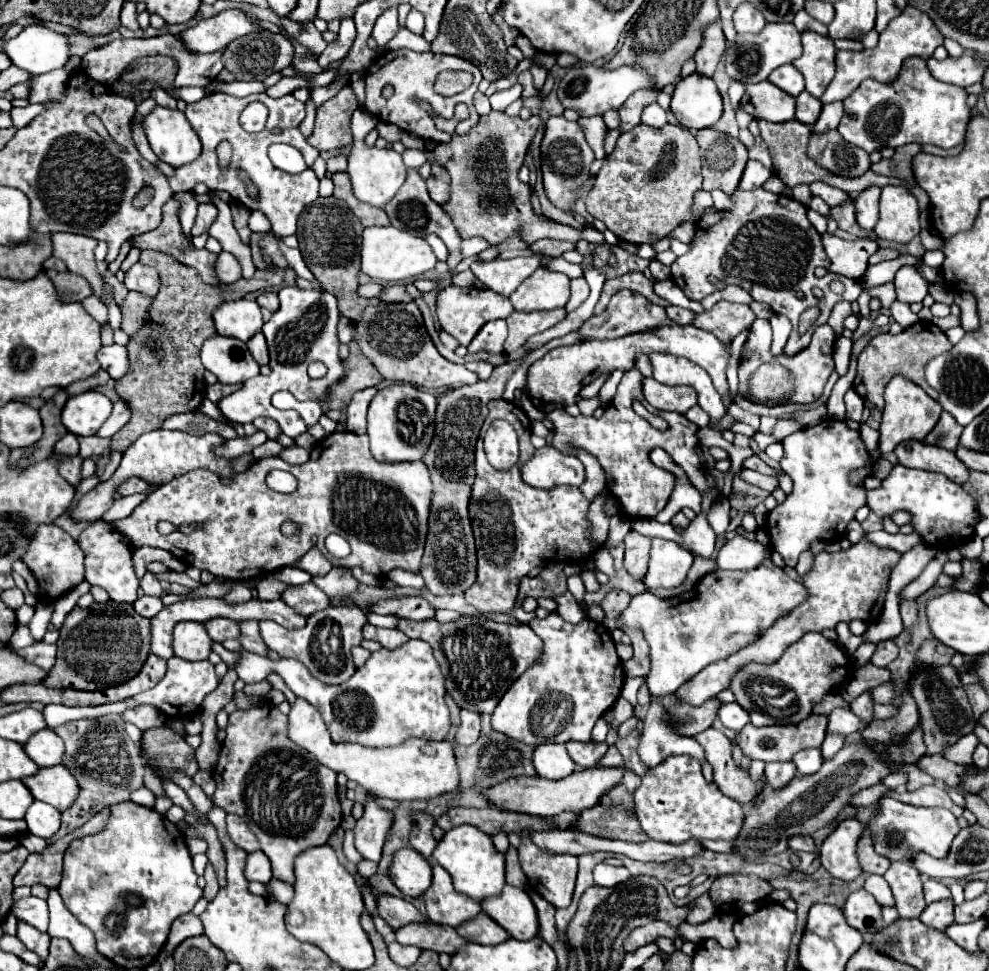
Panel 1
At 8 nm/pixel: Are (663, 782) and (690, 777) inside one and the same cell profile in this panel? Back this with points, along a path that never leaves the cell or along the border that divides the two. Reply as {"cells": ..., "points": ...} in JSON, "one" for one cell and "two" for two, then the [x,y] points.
{"cells":"one","points":[[685,786]]}

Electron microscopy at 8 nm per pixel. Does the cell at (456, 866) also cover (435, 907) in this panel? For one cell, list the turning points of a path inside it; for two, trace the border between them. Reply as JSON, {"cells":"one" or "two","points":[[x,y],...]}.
{"cells":"two","points":[[432,861],[438,862],[450,874],[456,891],[471,897],[474,901],[480,902]]}

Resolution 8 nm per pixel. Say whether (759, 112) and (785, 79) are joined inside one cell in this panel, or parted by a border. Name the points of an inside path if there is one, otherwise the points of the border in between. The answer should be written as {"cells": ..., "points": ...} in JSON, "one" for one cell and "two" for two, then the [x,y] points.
{"cells":"two","points":[[769,80],[770,83],[779,87],[782,91],[796,98]]}

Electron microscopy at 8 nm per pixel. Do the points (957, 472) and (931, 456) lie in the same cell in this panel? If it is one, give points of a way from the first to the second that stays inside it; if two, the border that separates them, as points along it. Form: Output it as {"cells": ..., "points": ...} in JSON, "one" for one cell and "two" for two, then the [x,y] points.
{"cells":"one","points":[[944,465]]}

